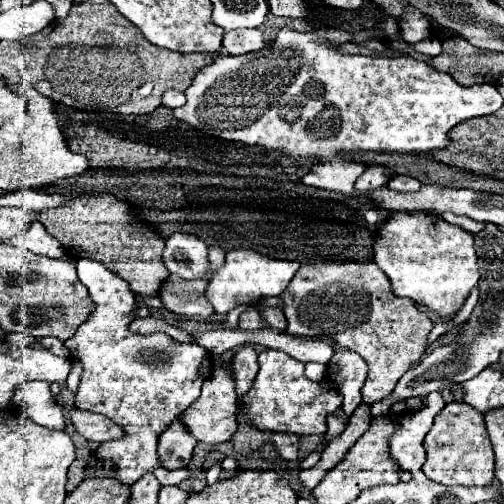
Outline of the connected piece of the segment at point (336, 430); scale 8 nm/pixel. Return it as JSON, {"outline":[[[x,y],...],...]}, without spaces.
{"outline":[[[328,414],[326,422],[328,422],[328,432],[326,432],[326,438],[328,438],[328,442],[330,442],[330,440],[334,440],[336,436],[340,436],[340,434],[344,432],[344,428],[346,428],[344,420],[340,420],[336,414]]]}

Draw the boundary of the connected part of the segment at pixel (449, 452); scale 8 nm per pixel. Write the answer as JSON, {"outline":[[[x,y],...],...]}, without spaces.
{"outline":[[[464,402],[446,404],[434,418],[432,430],[424,440],[426,462],[424,474],[440,484],[454,486],[484,486],[494,482],[494,450],[486,432],[484,416]]]}

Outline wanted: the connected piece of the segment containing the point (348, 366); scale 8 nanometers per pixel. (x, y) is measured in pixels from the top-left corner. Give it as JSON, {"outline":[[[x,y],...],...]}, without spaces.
{"outline":[[[352,350],[334,352],[334,356],[328,362],[326,380],[334,384],[338,392],[342,392],[342,412],[350,418],[352,412],[362,404],[362,386],[366,380],[368,366],[366,362]]]}

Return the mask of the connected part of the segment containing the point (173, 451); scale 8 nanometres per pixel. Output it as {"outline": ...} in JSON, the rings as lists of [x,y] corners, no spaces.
{"outline":[[[180,418],[174,420],[168,430],[160,436],[158,442],[158,454],[164,464],[164,468],[184,468],[192,460],[192,450],[196,446],[196,440],[184,432],[184,424],[180,424]]]}

